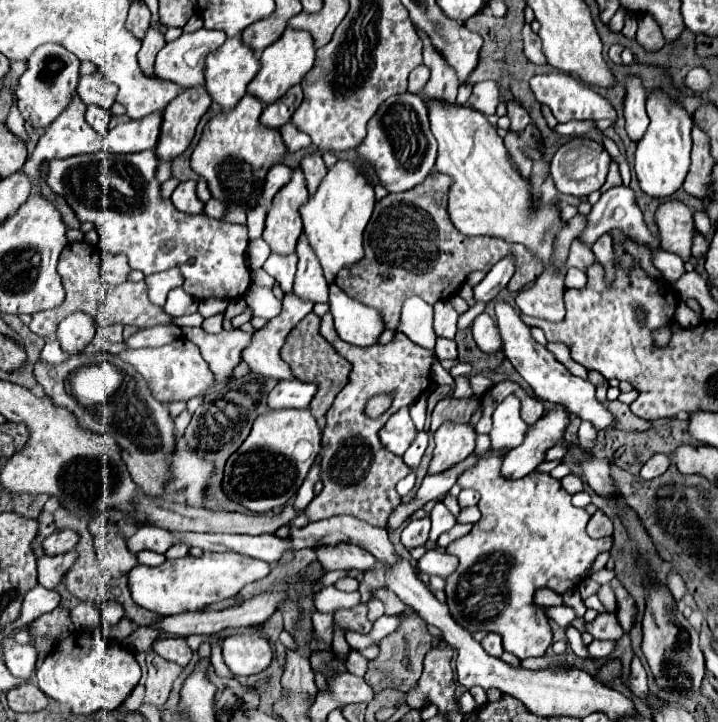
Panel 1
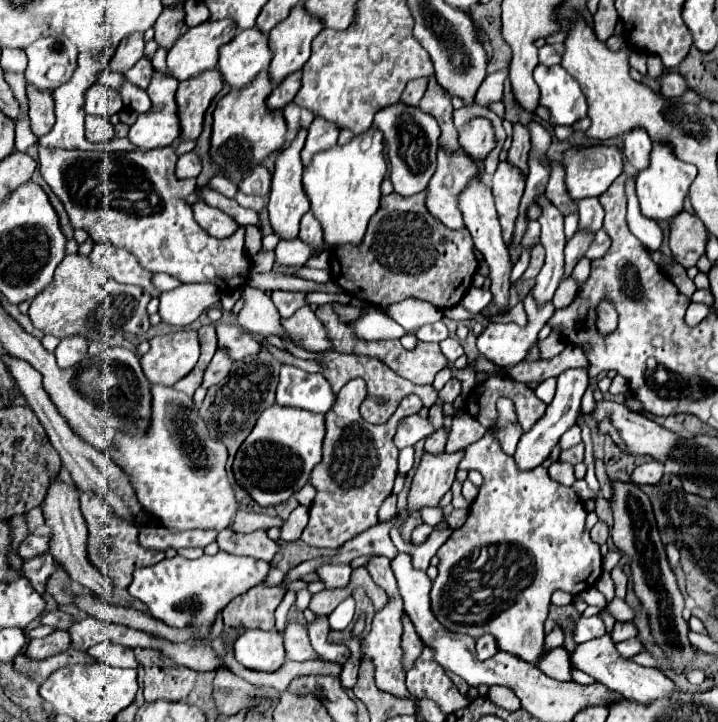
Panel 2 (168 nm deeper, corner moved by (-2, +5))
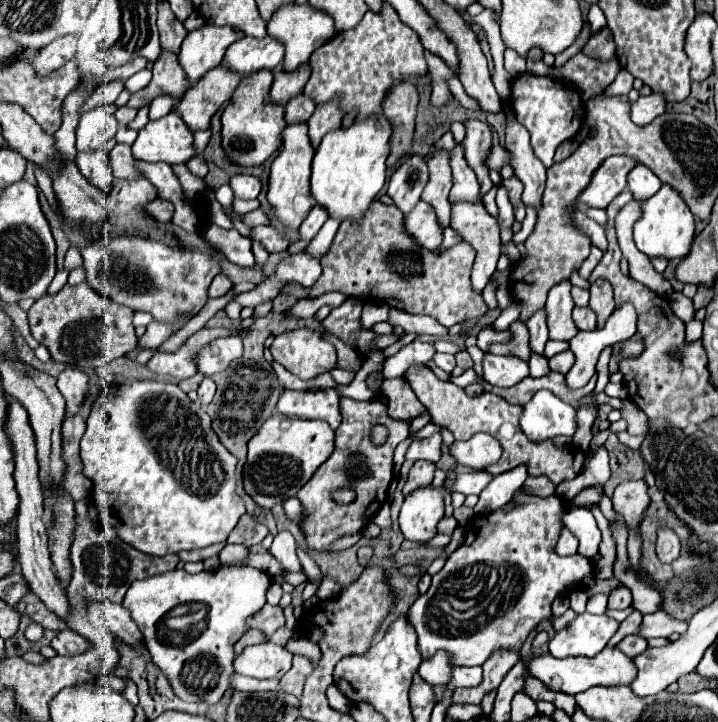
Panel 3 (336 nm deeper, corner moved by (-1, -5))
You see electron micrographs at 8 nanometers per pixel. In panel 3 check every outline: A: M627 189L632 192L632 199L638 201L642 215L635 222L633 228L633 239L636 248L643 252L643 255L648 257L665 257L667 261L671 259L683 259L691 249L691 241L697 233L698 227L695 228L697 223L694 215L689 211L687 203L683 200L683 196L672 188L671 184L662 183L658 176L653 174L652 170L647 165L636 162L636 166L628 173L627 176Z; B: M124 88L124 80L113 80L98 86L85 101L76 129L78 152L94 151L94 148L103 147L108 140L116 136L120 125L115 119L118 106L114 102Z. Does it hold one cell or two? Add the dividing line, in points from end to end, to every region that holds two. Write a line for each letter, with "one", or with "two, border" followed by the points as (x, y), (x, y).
A: two, border (662, 183), (658, 190), (647, 199), (640, 199), (638, 201)
B: two, border (113, 103), (95, 106), (90, 110), (80, 113)

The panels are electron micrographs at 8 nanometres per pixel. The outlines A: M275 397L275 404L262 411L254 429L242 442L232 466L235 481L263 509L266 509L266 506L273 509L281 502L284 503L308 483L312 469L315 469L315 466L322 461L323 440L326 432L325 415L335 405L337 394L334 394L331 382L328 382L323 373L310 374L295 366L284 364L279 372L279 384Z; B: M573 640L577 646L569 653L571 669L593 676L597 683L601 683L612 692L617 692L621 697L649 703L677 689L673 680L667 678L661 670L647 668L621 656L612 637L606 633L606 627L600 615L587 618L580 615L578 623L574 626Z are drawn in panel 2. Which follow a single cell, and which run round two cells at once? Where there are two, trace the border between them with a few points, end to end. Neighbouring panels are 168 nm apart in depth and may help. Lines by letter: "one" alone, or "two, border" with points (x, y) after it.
A: two, border (275, 403), (308, 409), (324, 415)
B: two, border (607, 633), (592, 639), (577, 645)

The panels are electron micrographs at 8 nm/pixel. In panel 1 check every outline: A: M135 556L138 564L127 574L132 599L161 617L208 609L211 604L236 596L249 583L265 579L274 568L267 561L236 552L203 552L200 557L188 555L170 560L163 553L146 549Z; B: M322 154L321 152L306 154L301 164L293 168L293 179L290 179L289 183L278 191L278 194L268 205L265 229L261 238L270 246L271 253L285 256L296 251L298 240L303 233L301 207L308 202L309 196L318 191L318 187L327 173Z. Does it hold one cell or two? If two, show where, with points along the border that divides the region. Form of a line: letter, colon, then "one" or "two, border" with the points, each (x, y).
A: two, border (166, 559), (160, 564), (153, 566), (138, 564)
B: two, border (299, 166), (305, 181), (309, 195)

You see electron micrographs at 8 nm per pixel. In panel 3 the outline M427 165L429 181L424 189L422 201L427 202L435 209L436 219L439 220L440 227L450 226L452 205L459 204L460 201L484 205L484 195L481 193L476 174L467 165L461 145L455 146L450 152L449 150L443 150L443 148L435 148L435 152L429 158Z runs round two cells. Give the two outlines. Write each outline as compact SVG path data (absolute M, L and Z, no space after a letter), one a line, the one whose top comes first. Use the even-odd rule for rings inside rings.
M461 145L450 150L452 168L452 187L449 195L450 204L459 204L460 201L467 201L470 204L484 205L484 195L472 170L464 157Z
M435 148L433 156L427 162L429 181L425 187L422 201L435 209L440 227L450 226L452 204L449 195L452 187L451 154L449 150Z

